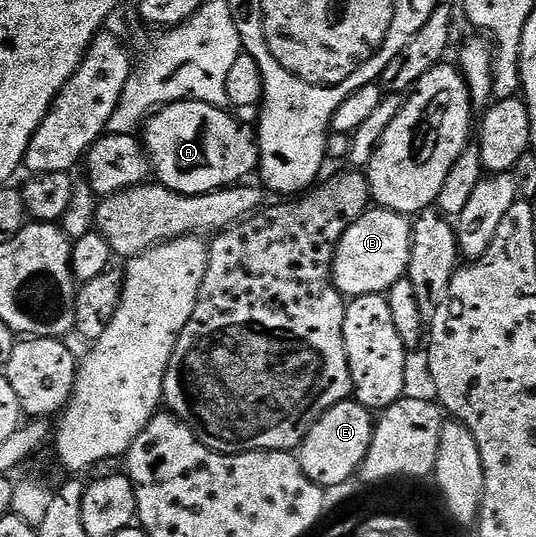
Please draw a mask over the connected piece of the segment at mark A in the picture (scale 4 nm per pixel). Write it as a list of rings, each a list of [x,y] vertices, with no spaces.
[[[180,100],[158,108],[148,117],[144,125],[143,143],[149,153],[152,171],[164,188],[170,188],[181,196],[202,196],[208,192],[218,192],[221,188],[240,185],[249,175],[258,171],[258,146],[254,129],[240,124],[232,111],[216,108],[198,100]]]

